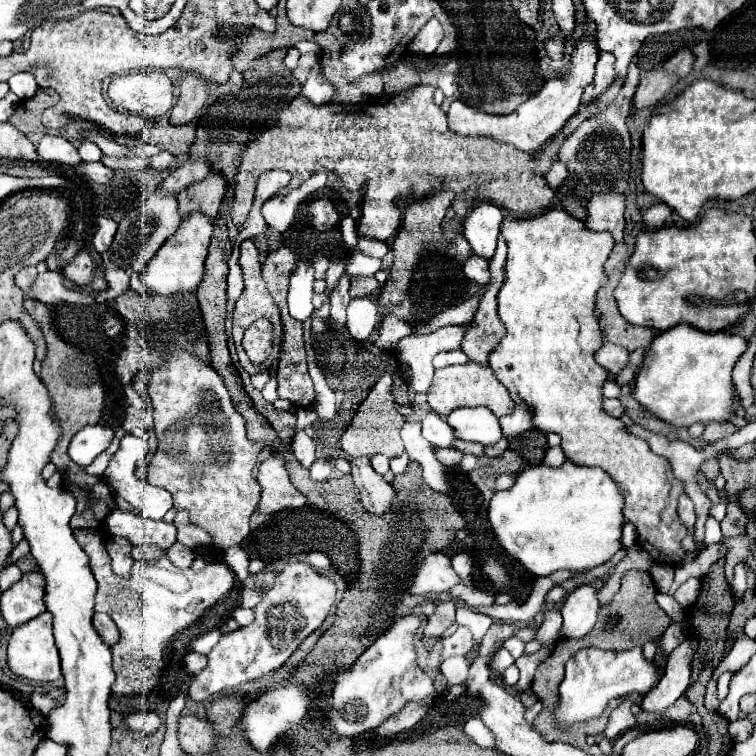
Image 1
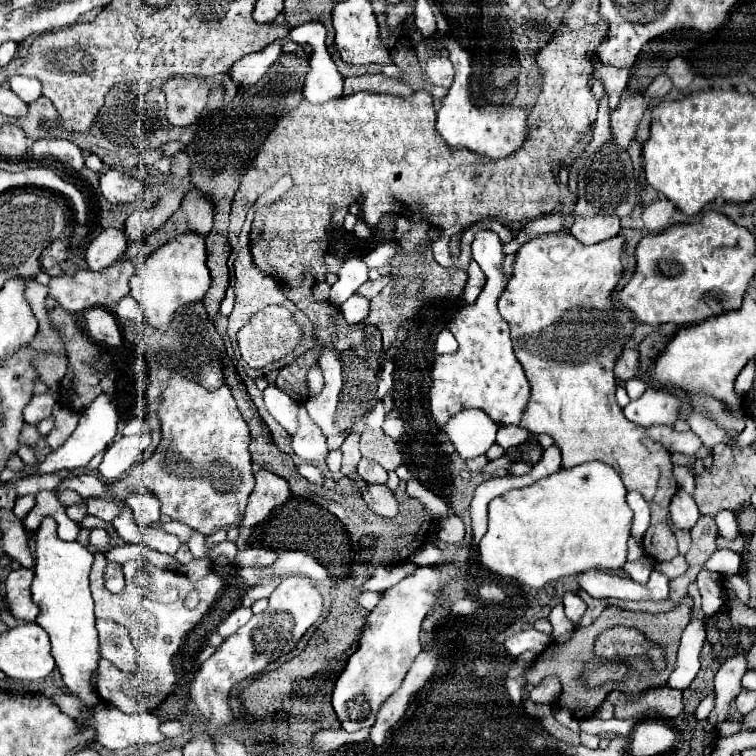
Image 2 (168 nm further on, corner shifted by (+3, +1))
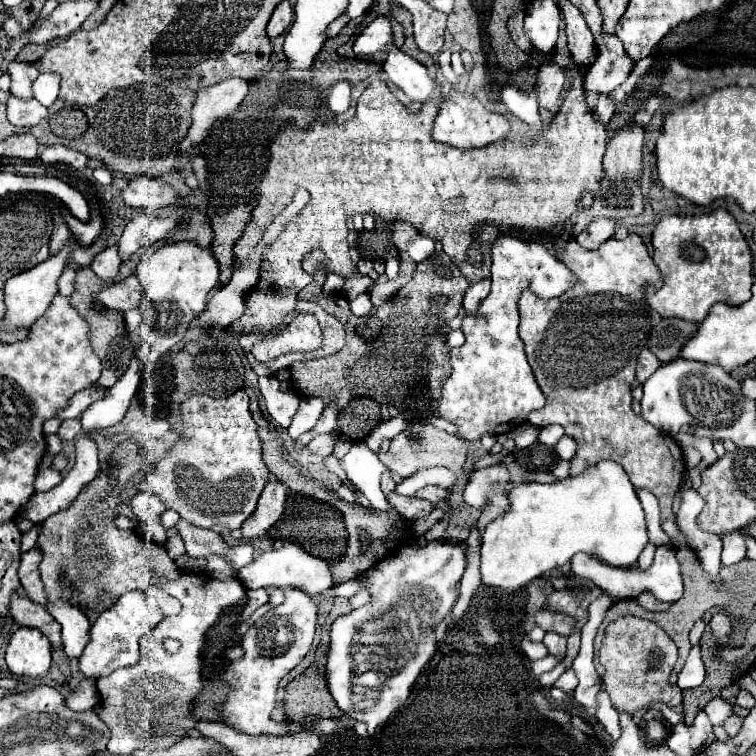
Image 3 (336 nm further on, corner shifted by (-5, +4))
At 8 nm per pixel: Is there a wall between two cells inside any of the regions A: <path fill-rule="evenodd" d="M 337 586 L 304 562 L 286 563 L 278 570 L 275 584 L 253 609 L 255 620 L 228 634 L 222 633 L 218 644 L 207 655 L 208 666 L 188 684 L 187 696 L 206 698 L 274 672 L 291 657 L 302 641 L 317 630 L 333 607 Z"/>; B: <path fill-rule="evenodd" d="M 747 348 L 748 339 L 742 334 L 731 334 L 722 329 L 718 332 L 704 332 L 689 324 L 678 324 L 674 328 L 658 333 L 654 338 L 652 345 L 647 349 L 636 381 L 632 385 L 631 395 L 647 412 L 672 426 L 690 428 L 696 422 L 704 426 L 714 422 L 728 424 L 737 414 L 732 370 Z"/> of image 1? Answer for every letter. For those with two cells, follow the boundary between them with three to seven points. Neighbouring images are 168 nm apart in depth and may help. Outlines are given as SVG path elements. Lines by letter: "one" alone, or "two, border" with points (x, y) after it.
A: one
B: one

